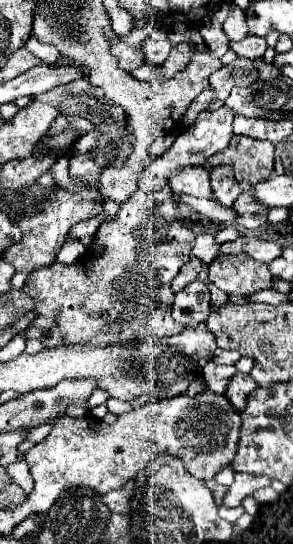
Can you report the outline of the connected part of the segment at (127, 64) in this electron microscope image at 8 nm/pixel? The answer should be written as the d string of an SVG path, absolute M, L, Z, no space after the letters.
M117 39L111 45L111 53L119 59L119 67L127 73L131 73L133 69L137 69L139 65L143 65L143 49L141 47L131 47L127 43L123 43L121 39Z

